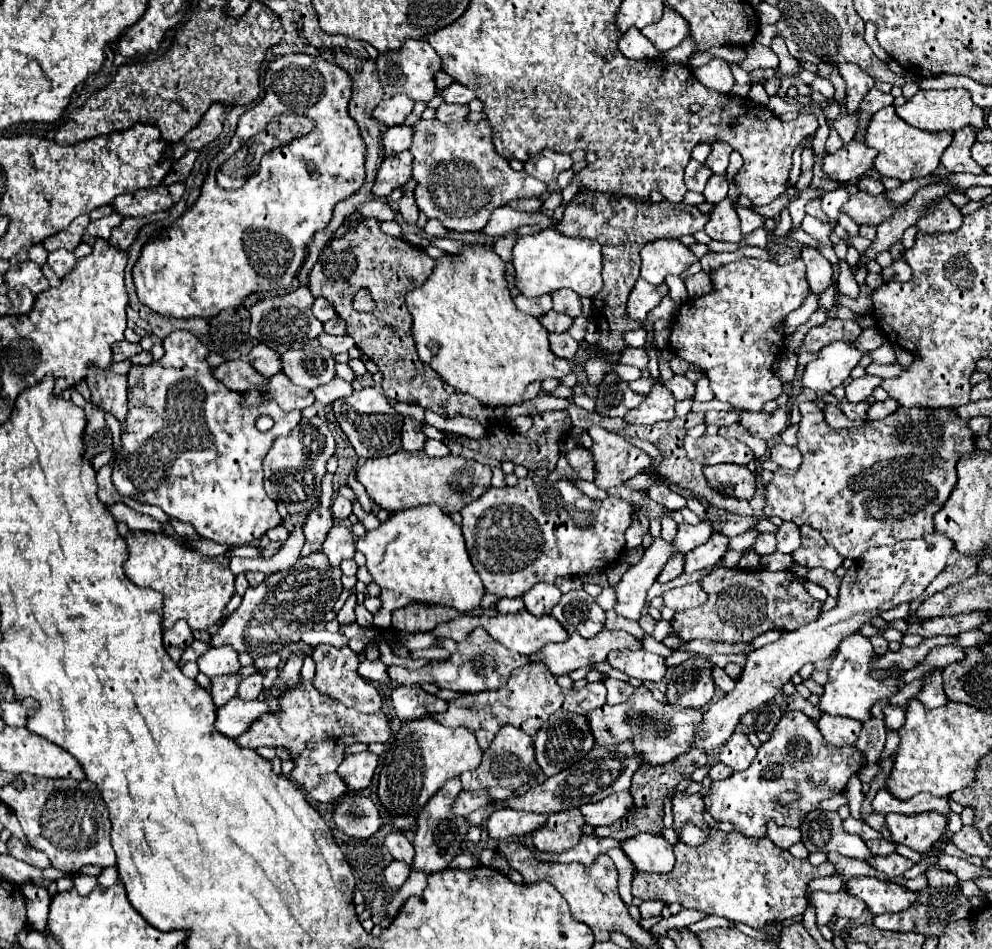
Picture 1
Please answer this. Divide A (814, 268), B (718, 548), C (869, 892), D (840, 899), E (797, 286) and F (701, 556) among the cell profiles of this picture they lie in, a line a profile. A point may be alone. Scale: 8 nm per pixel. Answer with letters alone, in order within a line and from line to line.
A
B F
C
D
E

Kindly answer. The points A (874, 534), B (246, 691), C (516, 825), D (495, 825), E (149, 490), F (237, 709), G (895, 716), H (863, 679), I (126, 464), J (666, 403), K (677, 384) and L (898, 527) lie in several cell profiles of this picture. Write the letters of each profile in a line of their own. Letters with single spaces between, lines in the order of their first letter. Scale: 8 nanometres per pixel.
A L
B
C D
E I
F
G
H
J
K

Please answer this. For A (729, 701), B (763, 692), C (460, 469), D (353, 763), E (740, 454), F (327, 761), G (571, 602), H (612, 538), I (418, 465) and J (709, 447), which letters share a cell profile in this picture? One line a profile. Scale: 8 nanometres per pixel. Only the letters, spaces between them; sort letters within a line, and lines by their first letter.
A B
C I
D
E J
F
G
H

